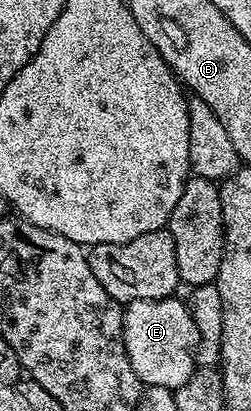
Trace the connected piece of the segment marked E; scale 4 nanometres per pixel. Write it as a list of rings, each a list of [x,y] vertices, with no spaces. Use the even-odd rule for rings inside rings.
[[[178,297],[145,299],[125,304],[122,312],[124,349],[136,377],[146,387],[166,387],[177,391],[196,370],[194,351],[198,348],[196,321],[192,321],[190,308]]]

